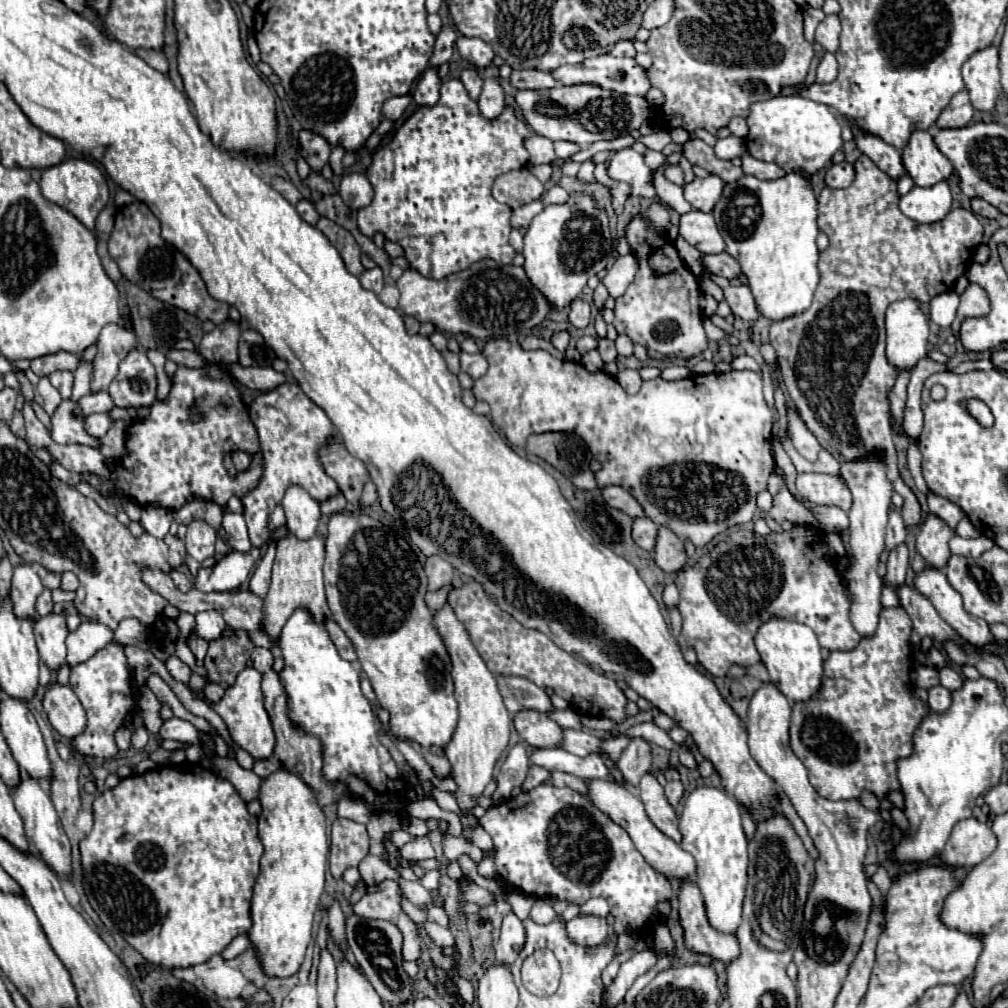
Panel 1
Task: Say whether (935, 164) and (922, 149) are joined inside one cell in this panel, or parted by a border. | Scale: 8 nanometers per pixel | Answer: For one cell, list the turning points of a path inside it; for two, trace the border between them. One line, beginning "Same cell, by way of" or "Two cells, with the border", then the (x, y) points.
Same cell, by way of (928, 158)

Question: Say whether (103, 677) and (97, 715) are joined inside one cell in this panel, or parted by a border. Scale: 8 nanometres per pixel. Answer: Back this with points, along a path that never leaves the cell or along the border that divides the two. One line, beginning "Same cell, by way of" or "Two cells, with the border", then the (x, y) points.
Same cell, by way of (97, 697)

